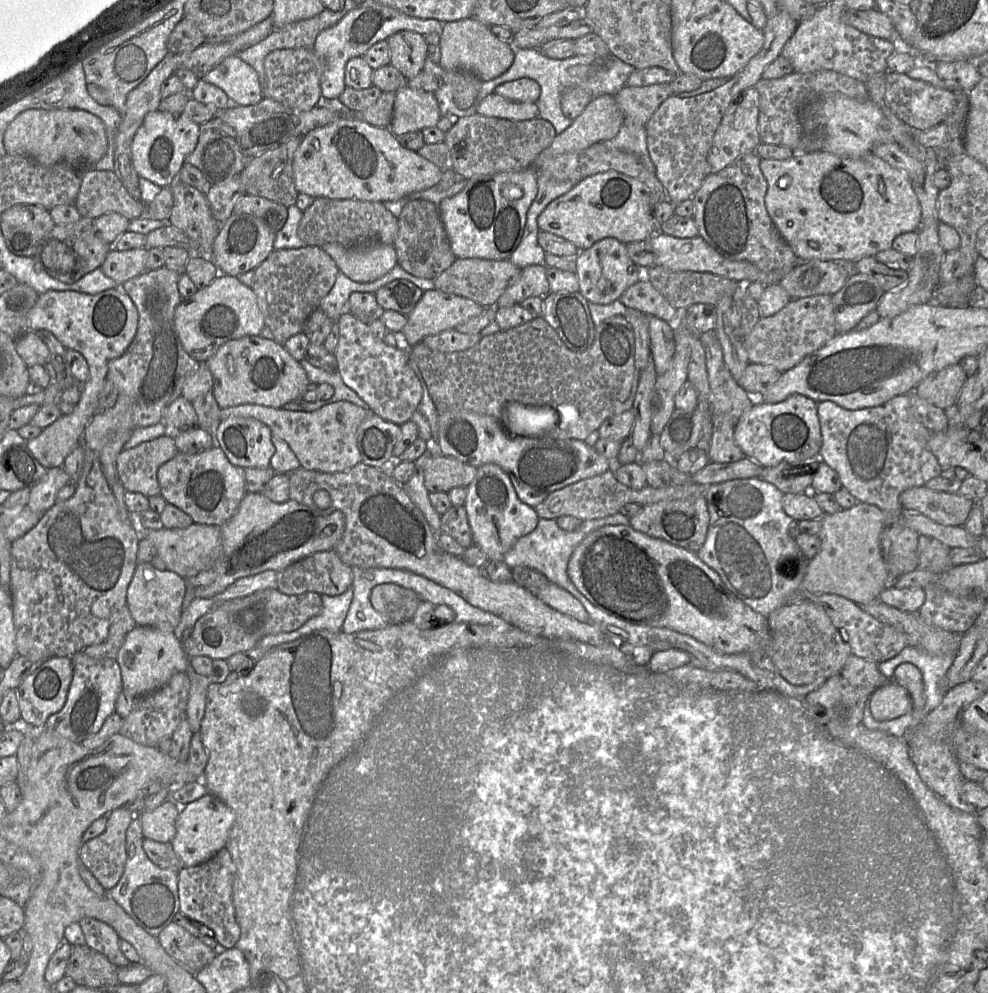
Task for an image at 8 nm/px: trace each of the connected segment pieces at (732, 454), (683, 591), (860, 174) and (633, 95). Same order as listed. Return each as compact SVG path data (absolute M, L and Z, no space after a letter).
M711 415L712 431L707 448L710 462L730 463L745 458L741 448L734 440L734 425L732 421L714 418Z
M606 525L591 531L574 549L568 563L567 573L574 586L596 607L620 620L650 627L668 628L689 635L724 654L747 653L751 656L767 656L769 644L769 625L767 617L751 609L741 599L730 592L722 582L719 574L706 565L696 553L673 545L665 540L650 537L642 532L636 531L629 525Z
M826 151L796 153L786 160L761 159L760 169L767 181L765 206L780 235L801 261L853 261L875 256L892 247L894 239L918 231L922 225L921 206L907 172L891 166L869 152L859 158Z
M670 83L624 86L614 99L624 116L646 124L658 107L672 95Z

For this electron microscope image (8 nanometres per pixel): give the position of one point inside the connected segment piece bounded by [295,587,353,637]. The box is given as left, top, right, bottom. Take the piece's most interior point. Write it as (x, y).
(334, 608)

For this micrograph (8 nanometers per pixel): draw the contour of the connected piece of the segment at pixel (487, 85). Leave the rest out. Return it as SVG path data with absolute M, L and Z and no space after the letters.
M509 41L509 44L515 53L513 64L511 65L511 67L506 72L504 72L500 76L498 76L494 79L491 79L489 81L484 81L482 83L481 89L480 89L479 94L477 96L477 101L480 102L487 95L495 92L495 88L502 83L517 80L520 78L531 78L539 84L540 89L541 89L540 97L536 102L538 109L539 109L538 117L549 121L554 126L557 134L560 134L563 131L565 131L572 124L572 121L573 121L573 120L567 118L561 110L561 94L566 88L569 88L569 87L581 87L582 88L581 79L583 79L584 76L589 77L588 79L593 79L595 77L595 69L593 69L592 65L590 65L591 62L595 61L595 58L602 58L603 60L613 59L614 61L621 61L623 65L630 67L630 68L634 68L632 65L622 61L621 59L619 59L618 57L614 56L611 53L605 57L600 57L597 55L576 54L572 57L565 58L565 59L553 59L553 58L546 56L538 48L520 49L520 48L516 47L516 45L511 41Z

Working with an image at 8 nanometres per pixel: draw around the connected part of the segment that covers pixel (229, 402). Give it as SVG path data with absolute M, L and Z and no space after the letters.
M244 336L231 340L218 348L214 355L205 362L213 378L212 394L221 409L245 404L282 408L286 403L302 399L309 379L300 361L295 360L289 352L274 340L258 336Z

